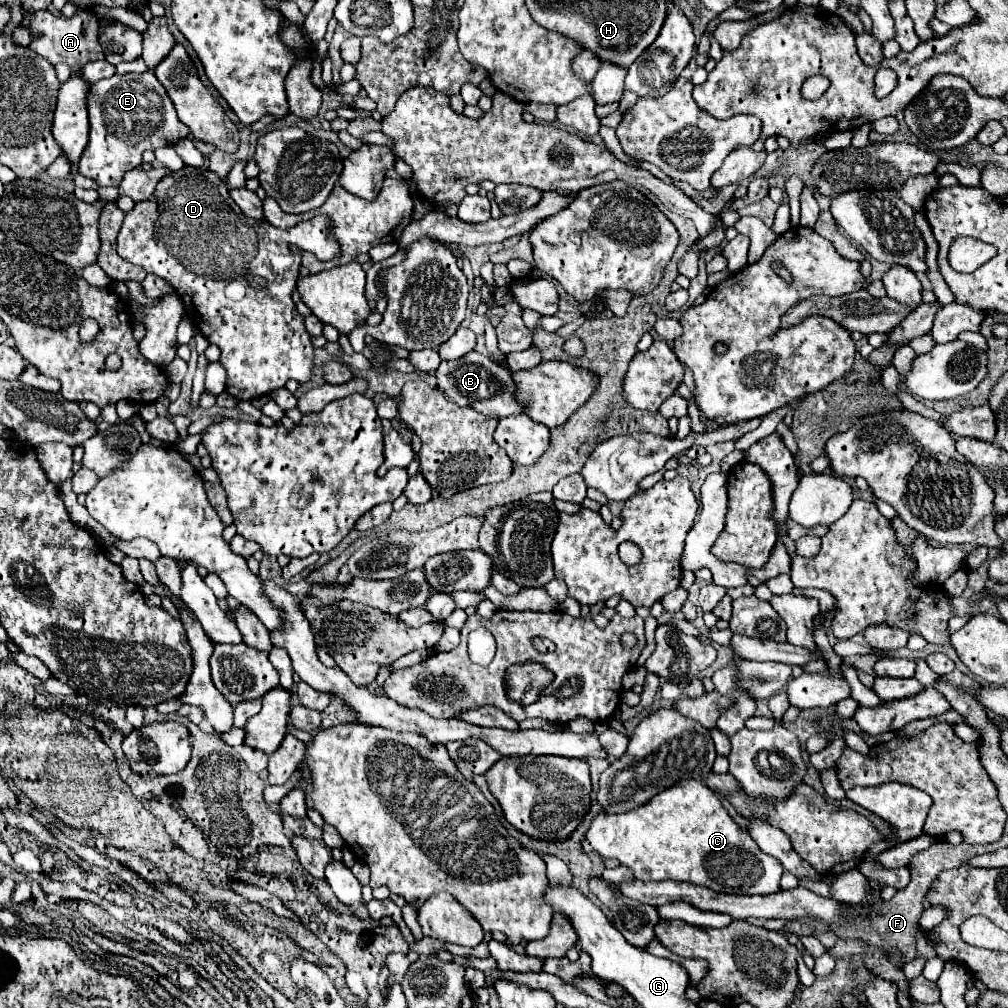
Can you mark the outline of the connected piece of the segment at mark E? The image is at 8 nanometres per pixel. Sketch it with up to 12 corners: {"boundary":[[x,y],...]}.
{"boundary":[[154,77],[92,85],[78,173],[120,187],[190,135]]}

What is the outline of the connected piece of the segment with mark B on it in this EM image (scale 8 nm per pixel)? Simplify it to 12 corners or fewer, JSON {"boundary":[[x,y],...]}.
{"boundary":[[490,355],[442,361],[438,387],[494,419],[524,413]]}

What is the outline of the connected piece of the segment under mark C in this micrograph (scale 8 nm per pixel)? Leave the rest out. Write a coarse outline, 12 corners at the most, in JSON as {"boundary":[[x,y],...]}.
{"boundary":[[680,781],[586,835],[640,881],[780,891],[702,781]]}

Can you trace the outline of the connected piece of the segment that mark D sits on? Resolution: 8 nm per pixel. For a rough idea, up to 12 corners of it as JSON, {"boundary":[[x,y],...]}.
{"boundary":[[208,169],[126,213],[250,401],[308,381],[300,255]]}

